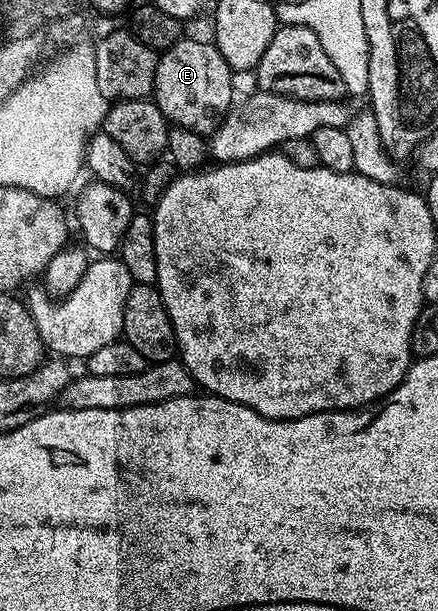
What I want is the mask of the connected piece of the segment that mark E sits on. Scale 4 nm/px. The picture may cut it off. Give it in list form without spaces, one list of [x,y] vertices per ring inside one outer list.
[[[180,38],[173,47],[158,53],[153,99],[174,127],[210,134],[232,109],[231,76],[230,66],[221,58],[214,43]]]

